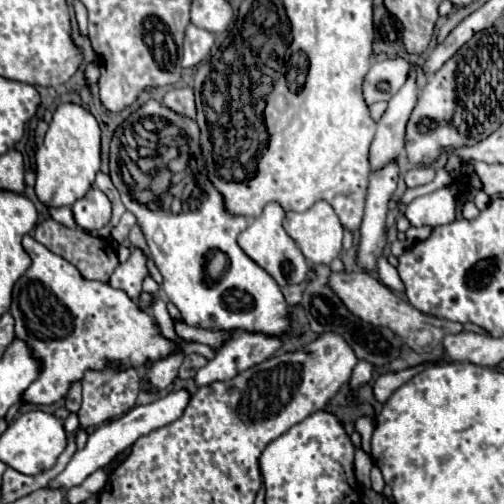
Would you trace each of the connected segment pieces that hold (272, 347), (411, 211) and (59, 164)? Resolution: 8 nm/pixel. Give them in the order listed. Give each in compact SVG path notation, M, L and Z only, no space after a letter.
M235 332L201 370L195 374L197 386L207 386L213 382L223 382L235 378L239 372L271 358L283 342L279 338L263 338L263 334L243 334Z
M447 186L423 196L417 196L407 204L405 216L411 226L439 226L455 220L455 196L463 186Z
M63 102L55 108L45 134L43 146L37 148L37 182L35 192L47 206L71 206L91 188L101 166L99 124L95 116L75 102Z

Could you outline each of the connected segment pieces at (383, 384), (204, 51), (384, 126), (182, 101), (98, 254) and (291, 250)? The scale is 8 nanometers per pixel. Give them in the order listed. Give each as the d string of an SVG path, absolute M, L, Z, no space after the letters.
M425 364L423 366L415 366L415 368L407 368L407 370L401 370L401 372L389 372L385 376L381 376L375 386L373 386L373 392L375 392L375 398L379 402L387 402L389 396L393 394L393 390L397 390L403 382L407 382L413 374L417 374L419 370L427 368Z
M189 24L185 30L185 46L183 46L183 68L197 66L213 48L213 34Z
M413 64L407 76L407 82L401 86L401 90L389 100L389 106L381 120L377 122L377 134L371 144L371 166L377 170L379 166L385 166L387 162L393 162L403 152L403 134L407 120L415 108L417 102L417 66Z
M173 88L165 94L163 104L169 106L171 110L179 112L179 114L187 114L191 118L195 118L195 102L189 94L189 88Z
M47 218L45 222L37 224L35 226L35 234L33 238L37 242L41 242L47 250L63 256L67 262L71 262L85 280L103 280L103 270L115 270L117 266L117 254L115 250L109 246L107 240L99 238L99 236L93 236L81 228L67 228L59 222L55 222L53 218Z
M269 202L265 206L265 210L261 212L261 216L253 218L249 222L249 226L237 238L243 252L251 260L255 260L263 270L267 270L279 286L299 284L299 282L305 280L305 274L307 274L307 264L305 264L305 258L303 258L301 250L289 238L289 234L283 230L283 218L285 218L285 210L277 202Z

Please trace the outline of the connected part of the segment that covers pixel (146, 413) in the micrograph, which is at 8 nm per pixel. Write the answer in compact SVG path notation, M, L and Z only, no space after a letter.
M175 390L175 392L167 394L165 398L153 402L153 404L135 406L133 410L129 410L127 414L123 414L121 418L111 420L111 422L99 426L99 428L89 436L87 446L85 446L83 450L77 450L77 452L73 454L73 458L69 460L69 464L65 466L65 470L63 470L57 478L53 478L53 480L47 484L47 488L67 492L69 488L79 486L79 484L81 484L87 476L91 476L95 470L105 468L107 464L111 464L113 458L115 458L119 452L123 452L125 448L129 448L137 438L149 434L151 430L157 430L157 428L161 428L161 426L167 426L169 422L175 422L175 420L183 414L187 402L189 402L189 394L187 394L185 390Z

